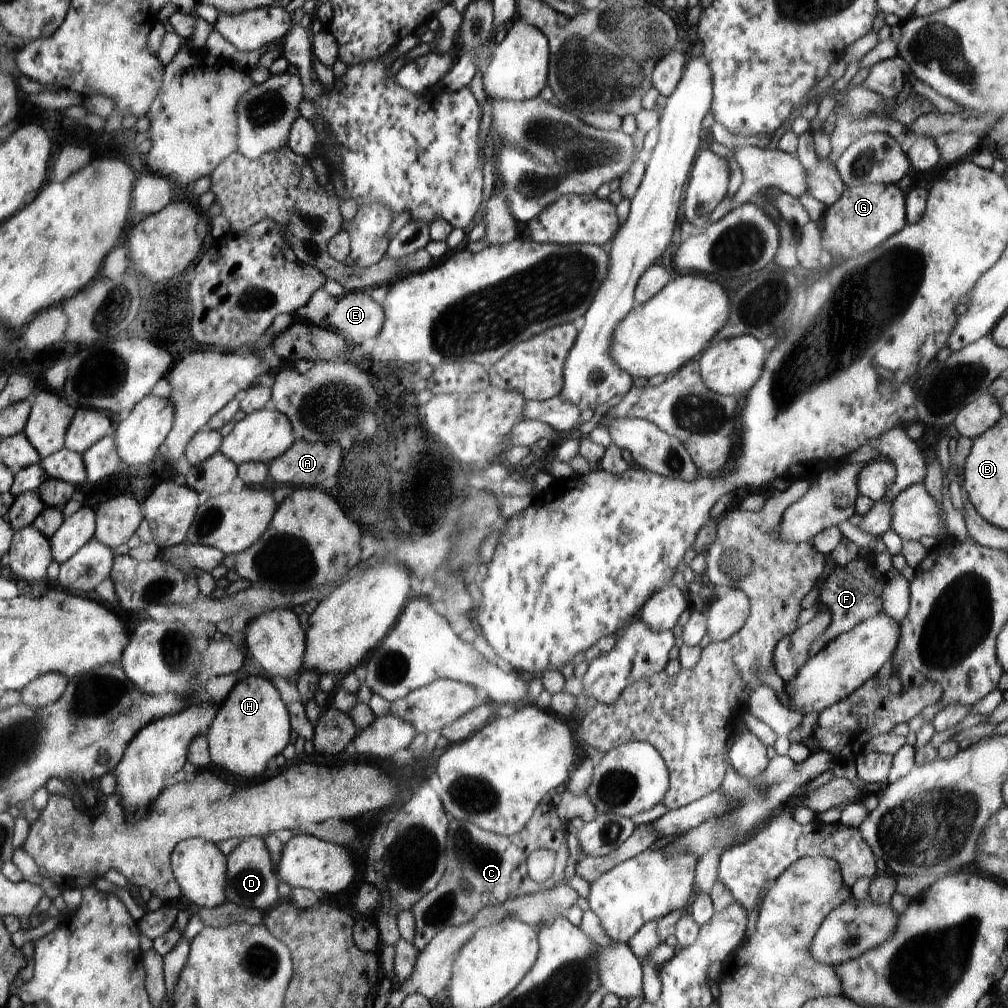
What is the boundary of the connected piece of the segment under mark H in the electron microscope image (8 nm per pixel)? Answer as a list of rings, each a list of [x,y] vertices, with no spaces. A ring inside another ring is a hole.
[[[246,678],[220,705],[219,716],[208,733],[214,766],[226,768],[234,776],[256,778],[266,770],[268,760],[286,748],[290,732],[288,712],[276,688],[262,678]]]

